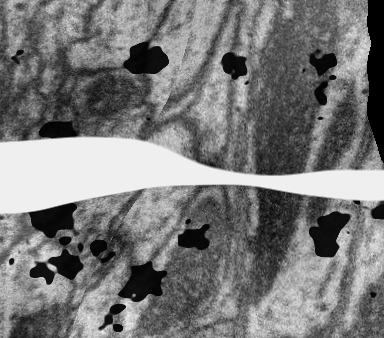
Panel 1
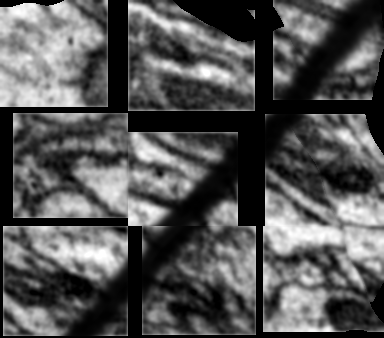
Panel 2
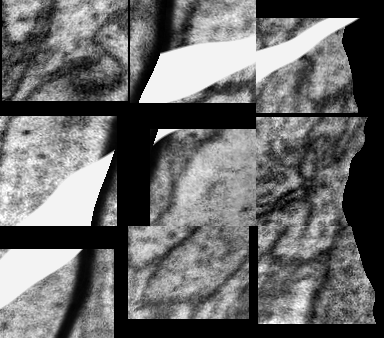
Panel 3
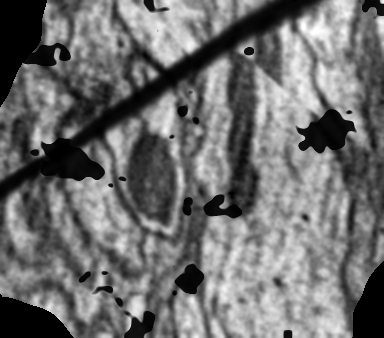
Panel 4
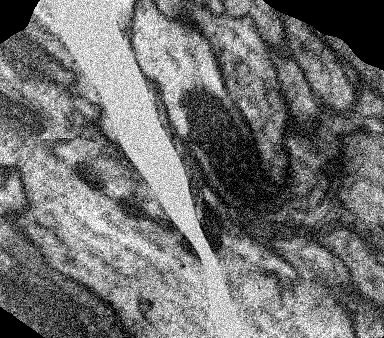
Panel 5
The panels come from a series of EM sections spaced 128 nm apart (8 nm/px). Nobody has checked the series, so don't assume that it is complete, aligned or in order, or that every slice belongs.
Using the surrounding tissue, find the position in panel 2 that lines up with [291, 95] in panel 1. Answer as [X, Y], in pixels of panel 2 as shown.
[186, 97]

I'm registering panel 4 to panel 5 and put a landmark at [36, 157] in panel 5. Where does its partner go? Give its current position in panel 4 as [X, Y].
[293, 37]

